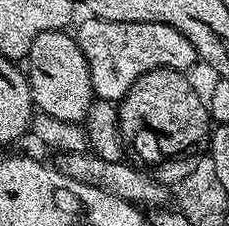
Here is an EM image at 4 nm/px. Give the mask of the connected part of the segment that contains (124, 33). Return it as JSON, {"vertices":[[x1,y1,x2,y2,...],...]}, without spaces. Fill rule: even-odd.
{"vertices":[[88,18,76,25,75,39,87,58,91,70,93,95,98,100,119,102,131,90,131,86,143,74,156,68,174,68,176,72,185,72,199,57,195,46,166,24,151,22,111,22]]}

